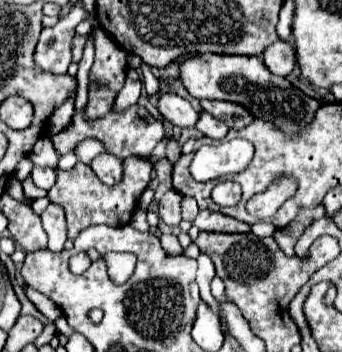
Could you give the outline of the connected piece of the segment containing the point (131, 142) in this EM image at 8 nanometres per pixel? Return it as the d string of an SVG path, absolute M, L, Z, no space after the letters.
M133 104L133 106L127 106L127 108L121 110L121 112L117 112L117 110L111 106L111 110L109 110L105 116L95 118L95 120L87 120L85 110L77 110L75 116L73 116L73 120L71 120L71 124L69 124L65 130L61 130L59 134L51 136L53 146L55 146L55 150L57 150L61 156L67 154L67 152L71 152L73 146L79 144L79 142L85 140L85 138L95 138L95 140L103 142L103 146L107 148L109 154L119 156L119 158L123 158L123 160L125 160L127 156L143 156L143 158L149 158L151 152L153 152L153 148L155 148L161 140L165 140L165 128L163 128L163 122L161 122L161 120L155 120L143 106Z

